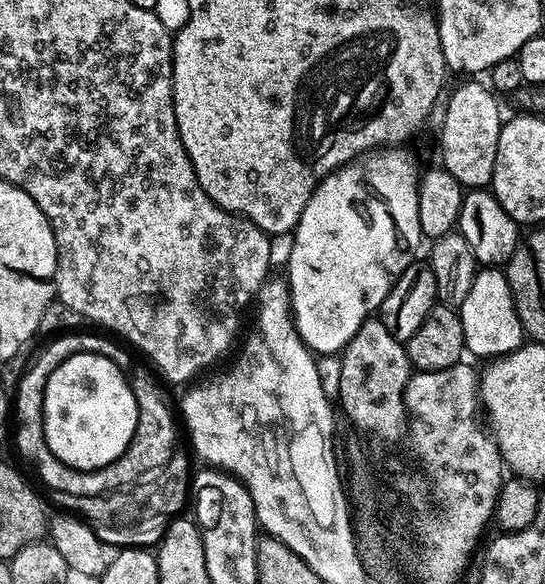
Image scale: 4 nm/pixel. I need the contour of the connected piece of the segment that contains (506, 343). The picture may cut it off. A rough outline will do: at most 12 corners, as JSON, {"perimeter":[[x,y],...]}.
{"perimeter":[[478,269],[459,313],[465,349],[496,360],[526,341],[504,269]]}

